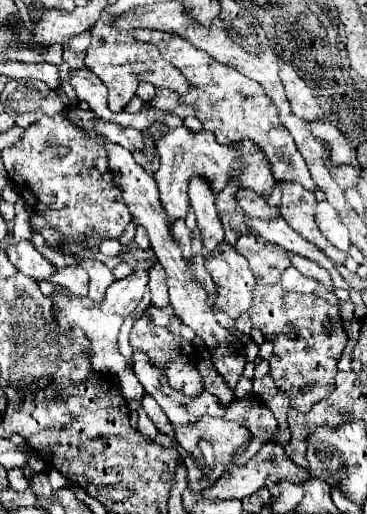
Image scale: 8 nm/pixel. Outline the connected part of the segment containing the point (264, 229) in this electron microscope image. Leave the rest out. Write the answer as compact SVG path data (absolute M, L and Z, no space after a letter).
M274 217L274 219L246 219L246 225L250 229L254 229L266 241L276 243L276 245L284 247L286 251L292 251L292 253L302 255L306 259L314 259L324 269L332 267L332 259L326 257L326 253L322 253L316 245L312 245L306 239L302 239L294 229L290 229L290 225L282 217Z

